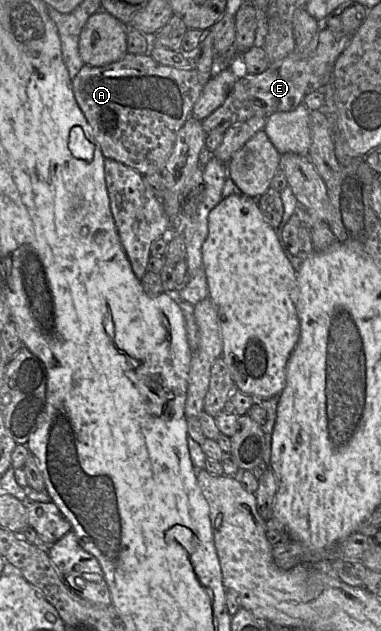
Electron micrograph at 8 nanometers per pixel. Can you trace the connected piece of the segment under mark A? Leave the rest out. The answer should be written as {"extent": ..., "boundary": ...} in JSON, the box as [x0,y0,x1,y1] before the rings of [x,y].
{"extent":[72,52,211,175],"boundary":[[[127,52],[122,59],[104,66],[84,64],[72,79],[72,89],[103,156],[147,175],[161,173],[178,131],[211,77],[195,69],[162,65],[148,53]]]}

